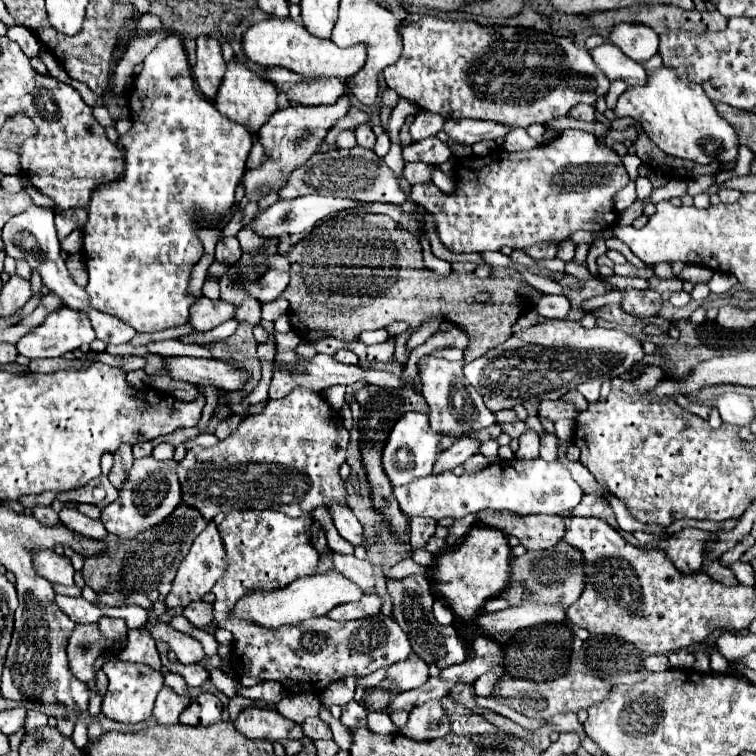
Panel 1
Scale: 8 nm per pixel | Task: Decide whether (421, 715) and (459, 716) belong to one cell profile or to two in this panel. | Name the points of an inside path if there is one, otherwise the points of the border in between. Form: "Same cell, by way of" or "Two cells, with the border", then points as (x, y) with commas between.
Two cells, with the border (441, 699), (441, 703), (443, 704), (444, 710), (448, 713), (448, 718), (451, 722), (451, 733)

